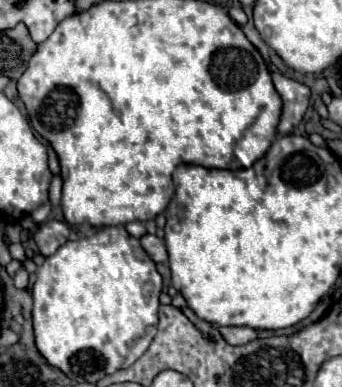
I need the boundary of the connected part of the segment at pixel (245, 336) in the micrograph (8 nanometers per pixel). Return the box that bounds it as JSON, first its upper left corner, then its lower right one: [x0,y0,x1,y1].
[218,326,256,344]

